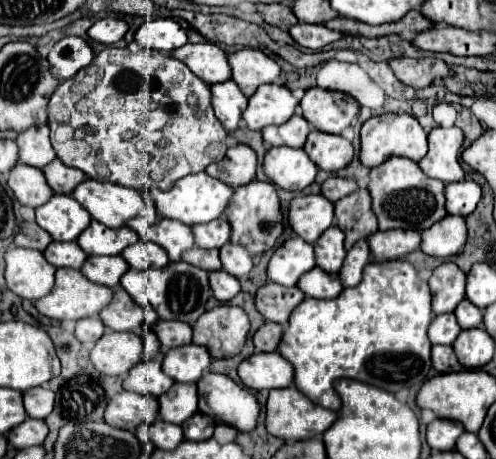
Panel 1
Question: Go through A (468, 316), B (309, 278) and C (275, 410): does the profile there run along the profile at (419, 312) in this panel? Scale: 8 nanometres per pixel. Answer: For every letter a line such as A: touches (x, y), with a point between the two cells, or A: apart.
A: apart
B: touches (326, 298)
C: touches (314, 401)

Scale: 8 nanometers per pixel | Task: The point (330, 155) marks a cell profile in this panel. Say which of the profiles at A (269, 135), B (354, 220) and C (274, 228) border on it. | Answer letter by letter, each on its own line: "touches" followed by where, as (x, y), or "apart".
A: touches (306, 139)
B: apart
C: apart

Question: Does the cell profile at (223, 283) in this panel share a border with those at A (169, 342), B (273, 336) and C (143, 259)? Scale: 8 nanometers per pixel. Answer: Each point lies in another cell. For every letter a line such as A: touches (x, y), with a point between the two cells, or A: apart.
A: apart
B: apart
C: apart

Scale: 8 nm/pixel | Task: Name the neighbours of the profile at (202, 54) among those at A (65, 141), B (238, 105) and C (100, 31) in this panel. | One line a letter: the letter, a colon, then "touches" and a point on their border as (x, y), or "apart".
A: touches (190, 69)
B: touches (221, 82)
C: apart

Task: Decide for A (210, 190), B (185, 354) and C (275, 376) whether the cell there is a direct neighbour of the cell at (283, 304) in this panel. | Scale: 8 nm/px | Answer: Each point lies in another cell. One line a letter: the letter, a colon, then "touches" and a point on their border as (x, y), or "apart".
A: apart
B: apart
C: apart

